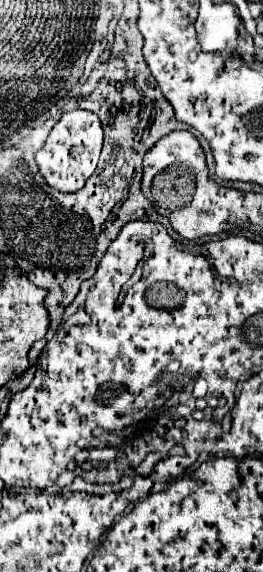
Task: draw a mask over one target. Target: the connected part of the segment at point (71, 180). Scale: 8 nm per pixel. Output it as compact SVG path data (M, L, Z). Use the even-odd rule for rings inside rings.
M70 110L66 112L56 126L52 128L46 144L36 152L36 164L46 184L58 192L72 194L84 186L84 182L96 170L100 150L104 142L104 130L100 118L88 110Z

